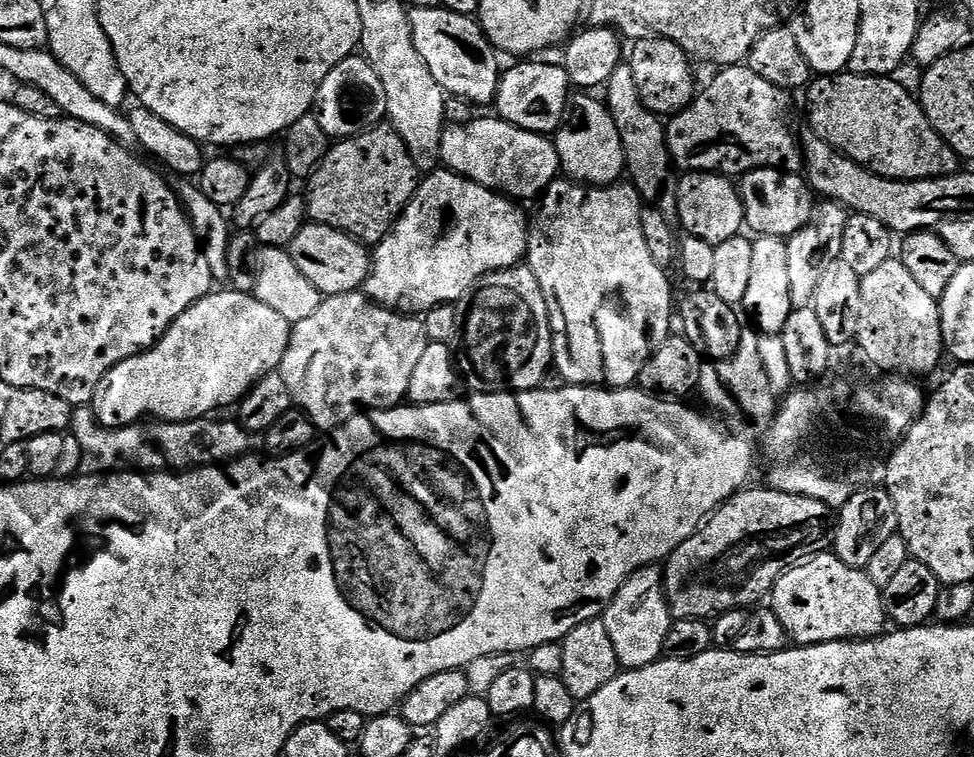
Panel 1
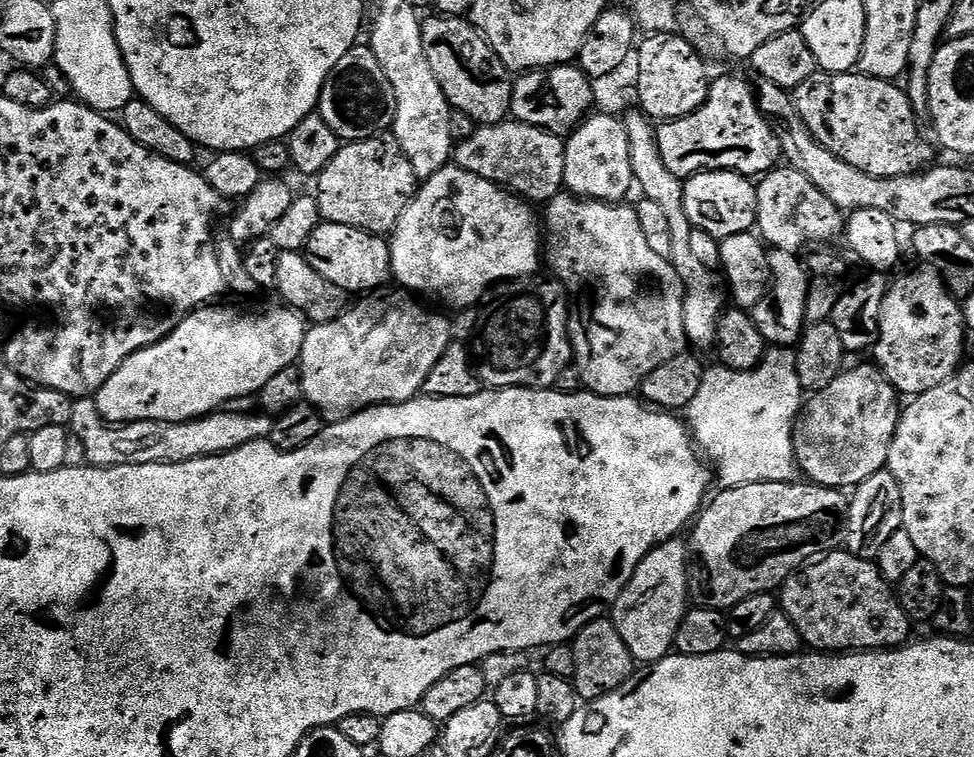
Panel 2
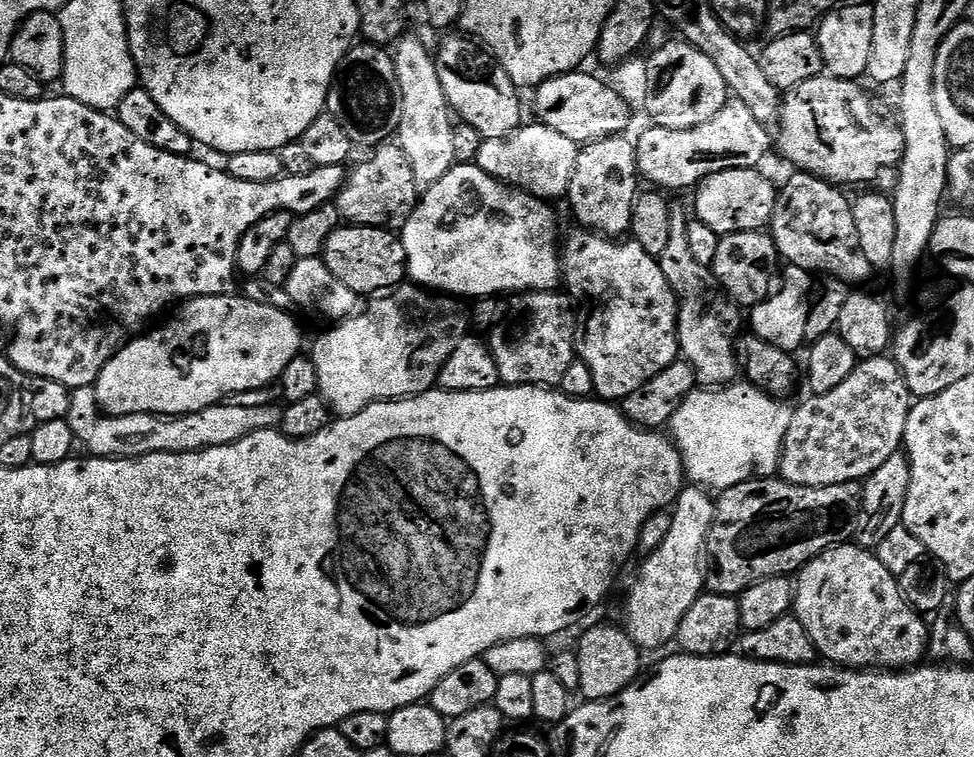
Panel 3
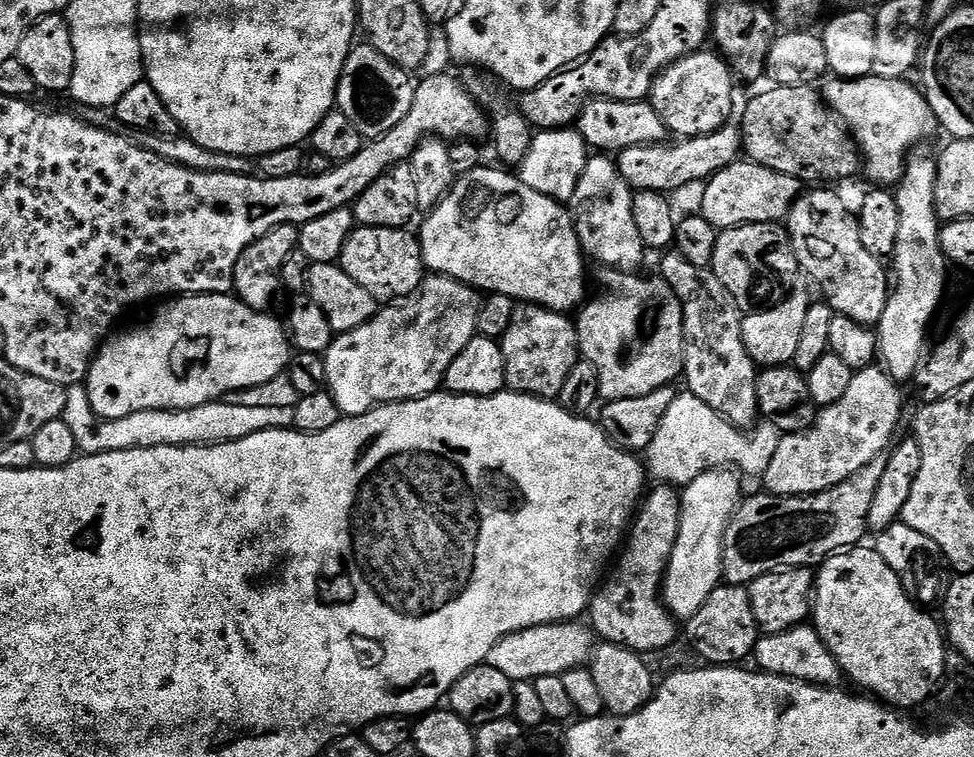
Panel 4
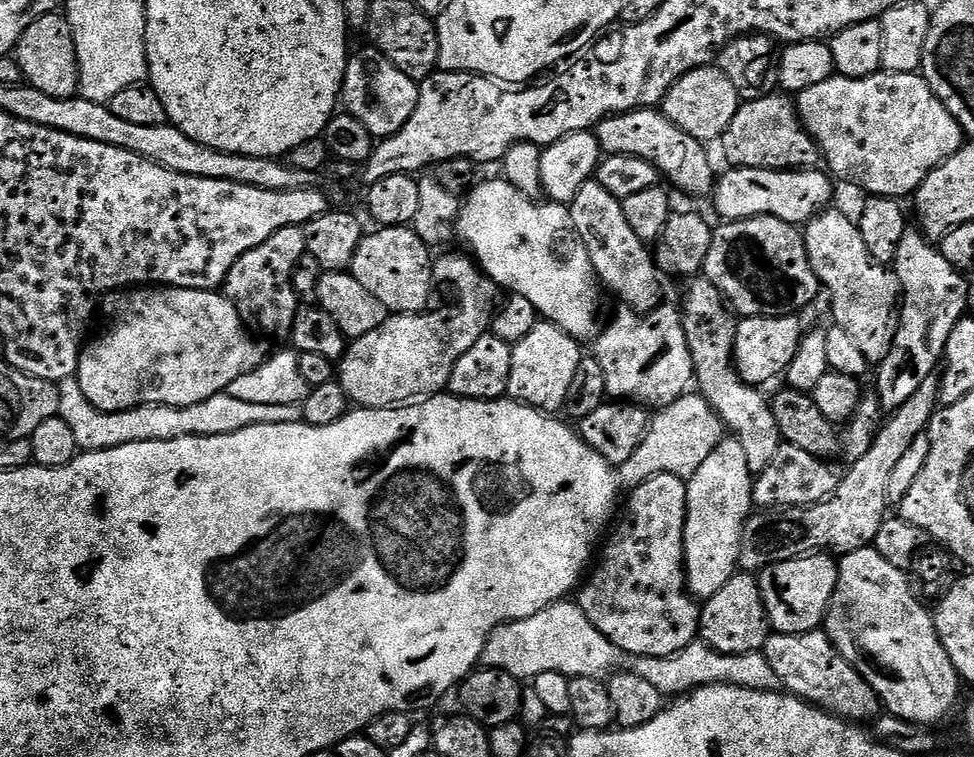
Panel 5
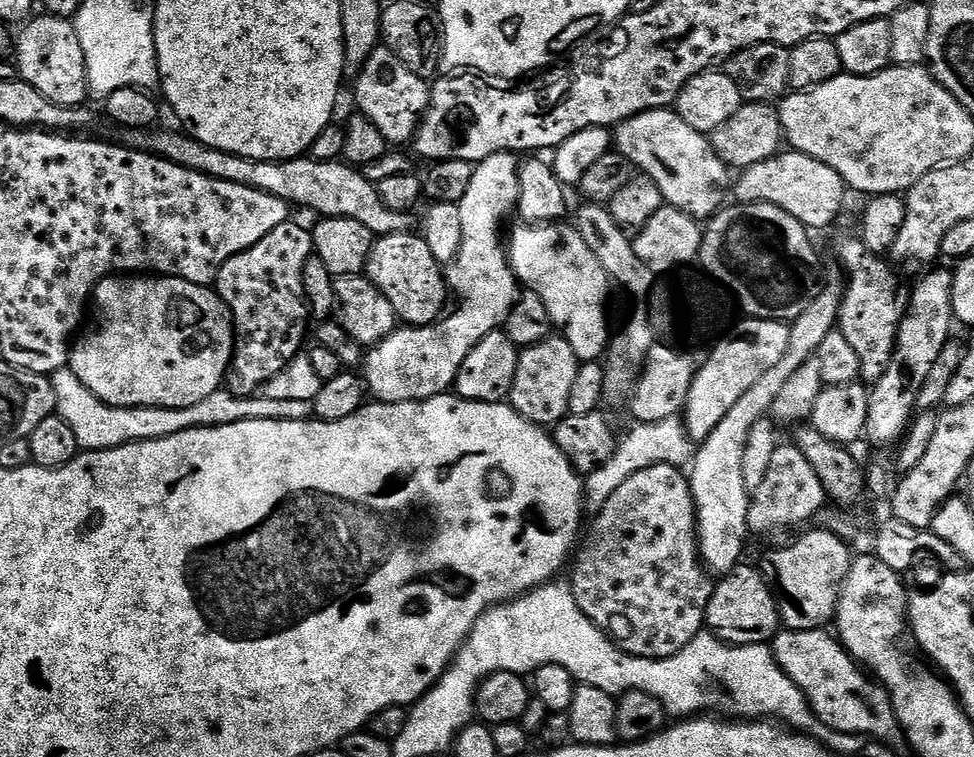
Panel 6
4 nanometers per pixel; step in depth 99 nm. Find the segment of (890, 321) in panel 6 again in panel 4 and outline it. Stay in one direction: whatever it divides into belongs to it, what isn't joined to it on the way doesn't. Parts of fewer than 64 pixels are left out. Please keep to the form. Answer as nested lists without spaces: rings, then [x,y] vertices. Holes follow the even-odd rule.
[[[827,187],[805,191],[792,203],[786,217],[788,241],[800,264],[801,273],[820,283],[823,299],[837,316],[854,318],[854,322],[879,325],[890,295],[890,272],[885,261],[874,258],[862,246],[860,221],[836,192]]]

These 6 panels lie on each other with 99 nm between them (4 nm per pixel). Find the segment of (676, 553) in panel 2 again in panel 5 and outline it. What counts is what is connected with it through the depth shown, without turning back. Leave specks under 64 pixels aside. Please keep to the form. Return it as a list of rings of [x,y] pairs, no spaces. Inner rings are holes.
[[[724,438],[715,450],[706,458],[702,466],[687,481],[688,509],[686,510],[686,530],[684,531],[684,578],[686,587],[697,601],[710,599],[730,578],[735,576],[740,562],[740,535],[744,523],[754,511],[752,486],[754,474],[746,462],[746,450],[734,438]]]

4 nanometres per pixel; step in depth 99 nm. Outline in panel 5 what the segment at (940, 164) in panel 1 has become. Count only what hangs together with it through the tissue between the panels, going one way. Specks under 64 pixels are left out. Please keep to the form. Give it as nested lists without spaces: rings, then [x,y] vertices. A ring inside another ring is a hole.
[[[769,94],[756,100],[744,100],[718,141],[727,162],[733,168],[758,170],[812,170],[821,163],[820,147],[805,130],[796,110],[795,99],[788,94]]]

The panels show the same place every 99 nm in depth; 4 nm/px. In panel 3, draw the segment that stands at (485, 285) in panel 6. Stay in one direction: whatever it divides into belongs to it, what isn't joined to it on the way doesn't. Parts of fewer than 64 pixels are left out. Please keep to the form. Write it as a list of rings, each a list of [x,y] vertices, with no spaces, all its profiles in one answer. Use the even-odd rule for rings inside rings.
[[[404,286],[391,295],[384,294],[373,299],[363,312],[329,327],[332,329],[322,333],[317,338],[316,345],[310,349],[314,370],[318,370],[318,395],[327,402],[329,409],[337,417],[343,418],[358,414],[371,404],[420,396],[429,391],[439,381],[440,368],[446,358],[454,354],[454,346],[458,346],[458,342],[469,331],[470,320],[466,308],[460,304],[463,303],[459,299],[447,294],[429,294],[416,286]],[[404,312],[410,314],[416,332],[406,332]]]

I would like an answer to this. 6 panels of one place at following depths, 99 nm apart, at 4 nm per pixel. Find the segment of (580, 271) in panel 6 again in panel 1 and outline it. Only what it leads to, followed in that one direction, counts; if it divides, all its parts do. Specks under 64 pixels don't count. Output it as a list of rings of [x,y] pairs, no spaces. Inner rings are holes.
[[[439,171],[440,172],[432,172],[425,180],[423,177],[423,179],[419,181],[417,190],[415,194],[412,195],[412,200],[404,207],[404,212],[400,215],[400,219],[396,221],[392,231],[375,245],[375,248],[377,248],[376,252],[374,248],[374,255],[372,256],[372,272],[366,278],[362,289],[364,295],[367,296],[369,300],[374,300],[378,304],[400,310],[420,310],[416,308],[427,310],[436,307],[437,304],[456,304],[460,302],[460,299],[462,299],[464,295],[467,297],[469,293],[477,287],[478,282],[483,281],[488,273],[494,272],[498,268],[515,267],[521,259],[527,255],[530,220],[528,214],[525,214],[517,205],[519,204],[517,201],[497,192],[494,188],[487,188],[474,180],[468,180],[465,176],[459,176],[459,174],[454,171]]]

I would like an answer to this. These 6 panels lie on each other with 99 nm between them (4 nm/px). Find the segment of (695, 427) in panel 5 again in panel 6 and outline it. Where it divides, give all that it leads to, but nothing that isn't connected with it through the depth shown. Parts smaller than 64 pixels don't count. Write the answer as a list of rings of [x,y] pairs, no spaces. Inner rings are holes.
[[[680,416],[666,418],[662,422],[631,425],[628,433],[623,433],[622,439],[617,443],[610,462],[606,462],[597,472],[589,472],[586,476],[586,504],[589,509],[599,510],[604,503],[626,482],[626,478],[634,478],[638,470],[646,470],[650,466],[669,464],[678,469],[691,465],[694,455],[694,441],[688,436],[684,428],[684,421]]]

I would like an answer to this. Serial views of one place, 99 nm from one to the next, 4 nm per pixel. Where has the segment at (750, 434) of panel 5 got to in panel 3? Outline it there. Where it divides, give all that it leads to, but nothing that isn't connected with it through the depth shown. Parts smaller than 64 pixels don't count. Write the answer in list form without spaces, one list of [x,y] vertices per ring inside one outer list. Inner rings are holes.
[[[679,206],[673,207],[670,242],[658,257],[660,269],[662,274],[666,274],[666,282],[670,282],[670,286],[676,291],[678,301],[676,333],[680,343],[680,356],[694,370],[697,385],[725,386],[733,383],[738,376],[736,364],[738,365],[738,337],[741,335],[742,309],[725,292],[711,268],[694,262],[686,239],[688,222],[689,217],[684,216],[683,210]]]

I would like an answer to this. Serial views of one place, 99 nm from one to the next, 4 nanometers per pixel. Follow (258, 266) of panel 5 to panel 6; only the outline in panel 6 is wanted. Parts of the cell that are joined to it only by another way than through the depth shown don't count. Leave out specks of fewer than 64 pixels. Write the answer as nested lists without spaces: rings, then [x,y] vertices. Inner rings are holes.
[[[289,222],[270,230],[262,242],[242,250],[242,254],[234,254],[218,270],[214,291],[232,313],[234,329],[227,391],[236,396],[255,396],[278,370],[301,355],[304,335],[307,337],[310,332],[302,270],[306,270],[306,262],[313,254],[311,231]]]

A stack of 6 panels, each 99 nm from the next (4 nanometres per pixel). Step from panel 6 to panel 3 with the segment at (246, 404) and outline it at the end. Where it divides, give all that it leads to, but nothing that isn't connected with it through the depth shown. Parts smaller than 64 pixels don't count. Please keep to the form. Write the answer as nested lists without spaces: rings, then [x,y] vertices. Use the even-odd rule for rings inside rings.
[[[76,390],[72,392],[67,422],[70,430],[74,430],[77,441],[89,448],[96,458],[131,458],[145,456],[155,452],[200,452],[203,448],[213,448],[223,444],[237,444],[255,432],[276,430],[280,427],[280,419],[284,408],[272,404],[266,406],[226,406],[215,404],[194,414],[185,416],[151,416],[146,414],[130,414],[129,416],[109,416],[98,410],[96,394],[92,390]]]

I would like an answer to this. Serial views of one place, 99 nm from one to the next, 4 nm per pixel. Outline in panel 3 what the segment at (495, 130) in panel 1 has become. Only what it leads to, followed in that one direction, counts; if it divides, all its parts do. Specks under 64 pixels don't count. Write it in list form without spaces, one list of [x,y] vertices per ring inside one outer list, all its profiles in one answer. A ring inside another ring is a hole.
[[[542,123],[532,124],[523,125],[514,135],[505,139],[484,140],[482,150],[478,150],[478,158],[474,163],[496,180],[501,180],[504,184],[522,190],[539,200],[554,202],[556,198],[563,199],[568,191],[574,166],[577,165],[579,145]]]

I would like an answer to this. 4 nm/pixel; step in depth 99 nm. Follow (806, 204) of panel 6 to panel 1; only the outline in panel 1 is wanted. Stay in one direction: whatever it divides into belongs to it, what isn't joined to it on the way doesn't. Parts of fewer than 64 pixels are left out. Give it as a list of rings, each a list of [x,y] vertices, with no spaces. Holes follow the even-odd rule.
[[[694,172],[683,178],[685,180],[679,181],[676,190],[674,210],[676,214],[680,214],[685,233],[700,237],[710,246],[718,245],[726,238],[741,235],[746,224],[744,198],[740,195],[739,187],[727,175],[718,172]]]

